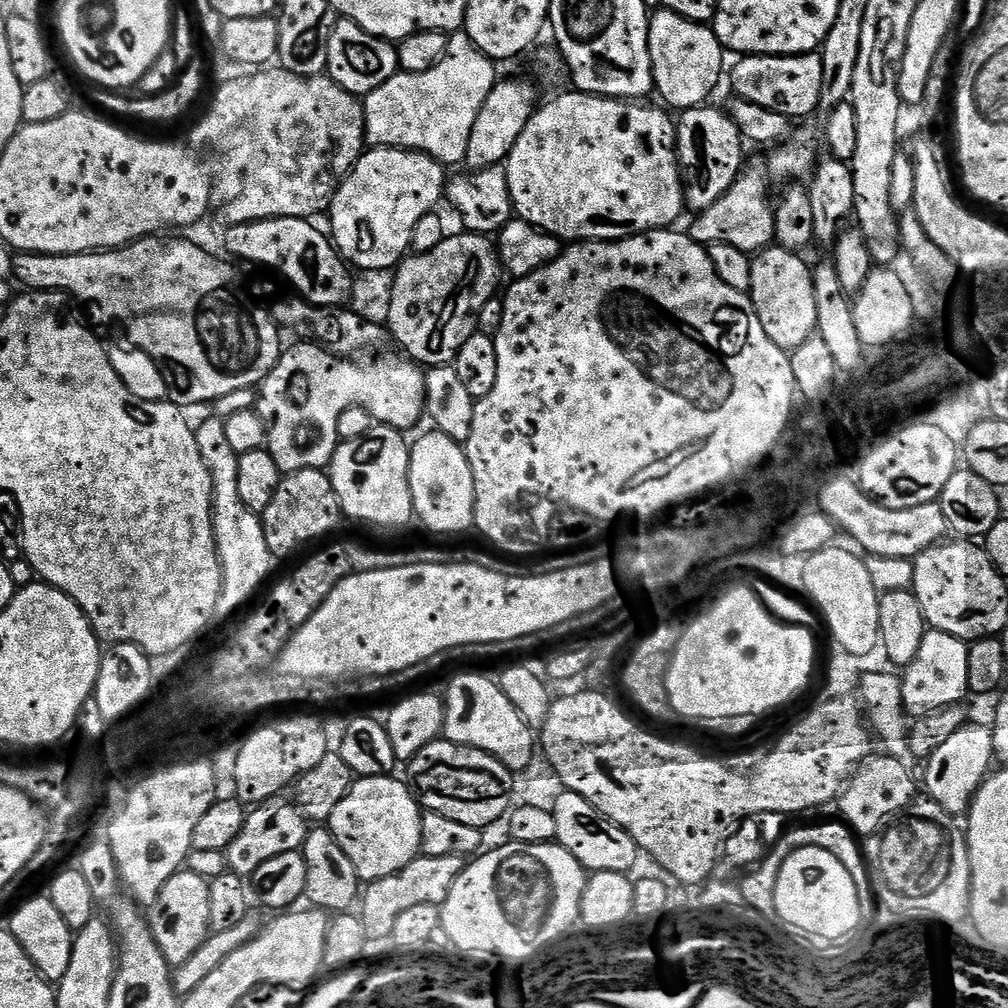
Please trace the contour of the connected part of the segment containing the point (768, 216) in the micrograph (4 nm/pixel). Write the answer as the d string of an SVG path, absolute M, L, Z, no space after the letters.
M745 163L733 185L713 205L695 217L697 220L690 229L692 239L705 246L729 244L749 254L769 247L776 238L776 213L773 201L768 201L768 180L770 173L763 163Z

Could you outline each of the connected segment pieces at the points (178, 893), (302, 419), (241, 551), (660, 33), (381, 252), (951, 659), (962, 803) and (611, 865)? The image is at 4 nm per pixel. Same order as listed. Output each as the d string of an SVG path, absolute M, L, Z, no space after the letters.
M175 872L166 886L162 886L154 911L154 931L162 952L172 966L184 964L206 943L213 931L211 883L196 872Z
M300 342L304 344L296 344L293 348L285 347L280 354L280 360L274 367L272 372L266 377L265 380L259 385L258 399L254 411L264 419L265 424L269 425L268 438L266 441L266 450L278 462L281 473L287 474L289 472L301 472L302 470L310 470L311 468L319 468L321 470L327 469L332 463L336 447L342 442L338 434L338 418L342 418L342 414L346 414L346 410L351 408L364 408L372 416L373 421L377 425L387 426L389 428L398 428L401 430L409 430L421 419L422 421L426 416L426 397L427 390L424 385L424 377L426 375L425 369L417 364L411 358L400 356L380 356L377 360L372 360L369 364L355 364L357 361L352 358L338 358L333 352L329 352L326 348L321 348L315 342Z
M212 414L196 428L198 448L212 474L212 520L215 522L216 548L220 551L220 564L224 570L224 590L220 595L220 608L232 612L240 608L272 572L274 557L264 533L264 521L250 511L238 494L238 462L240 457L226 438L225 421Z
M661 7L659 11L653 11L648 22L652 72L656 75L655 91L658 96L660 92L665 105L673 104L676 110L701 107L720 80L725 49L707 23L686 18L670 8Z
M369 147L341 180L332 199L330 236L337 252L360 270L395 269L409 255L414 226L426 214L437 211L436 203L445 199L444 172L445 165L425 152Z
M925 631L922 647L918 650L918 658L908 664L902 672L904 698L913 717L926 717L943 708L954 707L969 695L970 654L969 641L958 638L954 634Z
M966 723L964 728L958 730L942 746L938 746L926 760L928 769L924 772L924 784L928 787L927 795L936 800L938 806L946 809L951 816L963 817L971 809L976 791L993 771L995 760L996 751L991 727L987 723Z
M566 790L553 806L552 813L554 822L558 822L556 840L566 850L570 850L570 854L574 854L574 858L578 858L578 862L589 873L623 872L628 874L633 871L631 868L635 866L636 859L641 859L642 853L640 847L634 842L634 838L630 838L630 834L622 830L622 826L606 818L606 814L599 812L593 804L586 802L582 794L574 794Z

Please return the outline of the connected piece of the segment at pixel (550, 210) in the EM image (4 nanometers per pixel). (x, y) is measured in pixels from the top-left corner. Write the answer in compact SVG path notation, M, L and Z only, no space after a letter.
M571 90L553 98L549 104L541 103L532 113L526 130L518 134L518 142L510 150L506 161L508 185L512 195L512 207L519 219L530 222L535 228L559 236L564 242L583 242L585 240L625 240L627 236L636 236L640 232L650 232L653 228L672 228L675 220L683 212L685 205L685 181L676 152L676 124L673 117L663 112L663 107L655 108L652 102L633 102L631 100L614 100L610 96L592 96L589 92Z

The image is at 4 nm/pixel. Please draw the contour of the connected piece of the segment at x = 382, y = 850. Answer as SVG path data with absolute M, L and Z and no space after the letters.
M395 775L361 776L332 811L332 837L346 854L350 854L350 862L354 862L364 882L401 872L411 860L421 855L424 847L426 816L422 805L417 793L407 783L404 785L396 779Z

